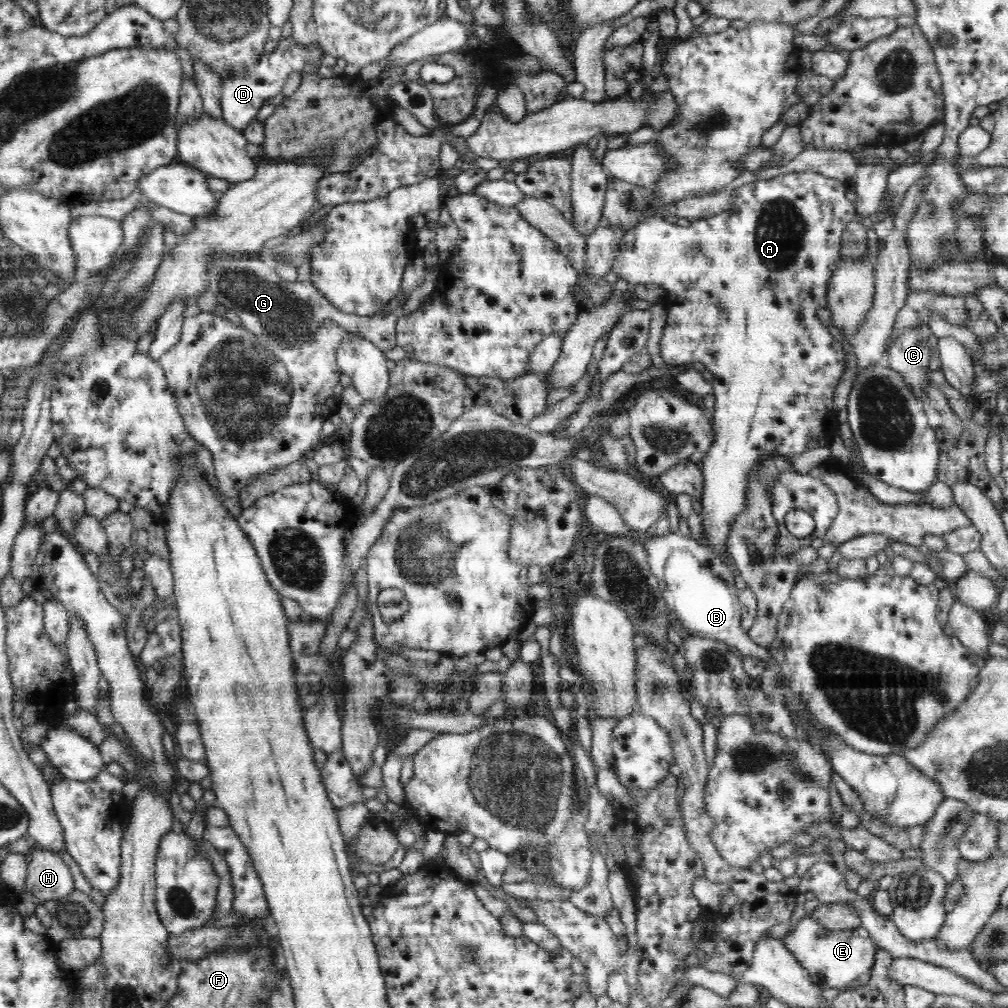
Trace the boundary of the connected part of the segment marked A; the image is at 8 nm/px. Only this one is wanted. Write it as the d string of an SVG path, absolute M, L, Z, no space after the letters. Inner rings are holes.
M794 171L768 180L761 179L750 182L733 190L732 195L736 211L724 211L705 219L690 219L690 224L686 227L661 220L638 223L622 237L620 250L613 266L614 272L619 278L629 282L632 286L637 284L661 286L666 295L671 296L674 304L667 310L667 321L659 342L662 360L669 365L701 362L714 376L712 385L716 405L714 419L711 420L714 427L714 444L699 463L702 474L704 474L703 495L699 500L702 504L700 517L704 528L704 539L708 539L704 540L704 546L717 554L726 565L728 565L728 557L722 554L726 554L727 551L730 525L734 525L734 520L746 508L748 476L757 461L765 455L796 455L815 450L815 448L828 447L838 433L839 423L836 410L833 410L833 400L835 388L845 369L844 351L828 327L819 321L817 310L827 306L827 286L831 280L832 271L837 267L837 262L841 258L840 250L842 250L841 242L845 226L853 220L858 220L851 186L812 171Z

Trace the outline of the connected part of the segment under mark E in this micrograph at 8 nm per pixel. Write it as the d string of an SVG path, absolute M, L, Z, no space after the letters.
M812 914L805 916L783 938L789 952L798 959L809 973L816 985L822 988L846 988L864 973L870 974L875 963L876 944L864 927L857 929L828 931L822 928Z

